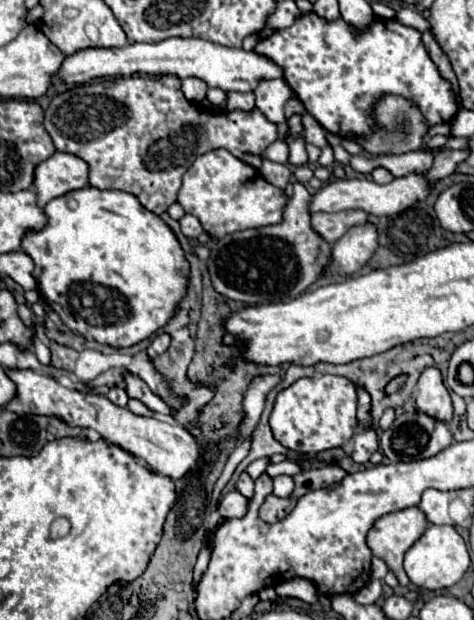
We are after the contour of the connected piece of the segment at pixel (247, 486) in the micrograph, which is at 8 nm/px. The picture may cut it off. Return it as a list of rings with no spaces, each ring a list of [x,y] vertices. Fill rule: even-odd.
[[[244,471],[242,475],[240,475],[240,479],[238,479],[238,483],[236,483],[236,489],[240,491],[240,493],[244,493],[244,497],[252,497],[254,495],[254,481],[250,479],[250,475]]]

